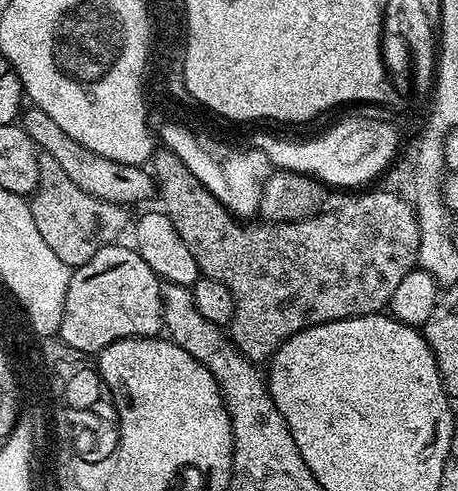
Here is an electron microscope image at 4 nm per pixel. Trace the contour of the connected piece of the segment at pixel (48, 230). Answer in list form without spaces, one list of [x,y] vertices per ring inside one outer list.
[[[46,154],[39,158],[39,181],[28,205],[43,241],[47,241],[47,245],[55,252],[55,257],[59,257],[59,261],[71,269],[82,267],[91,261],[102,241],[109,245],[116,244],[120,240],[117,238],[121,235],[121,229],[130,226],[129,215],[125,212],[128,210],[122,204],[105,203],[91,197],[89,193],[83,193],[83,189],[79,189],[79,185],[75,185],[75,181],[63,173],[59,161]]]

